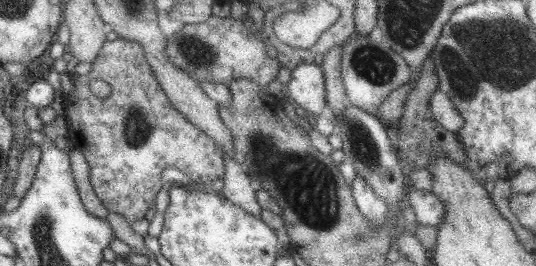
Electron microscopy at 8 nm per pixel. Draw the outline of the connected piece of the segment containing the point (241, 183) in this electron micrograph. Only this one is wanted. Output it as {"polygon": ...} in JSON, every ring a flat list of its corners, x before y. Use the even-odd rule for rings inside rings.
{"polygon":[[223,153,223,166,225,169,221,178,224,184,218,193,249,215,259,216,262,209,255,200,256,185,251,177,243,171,239,162,227,157,225,153]]}

